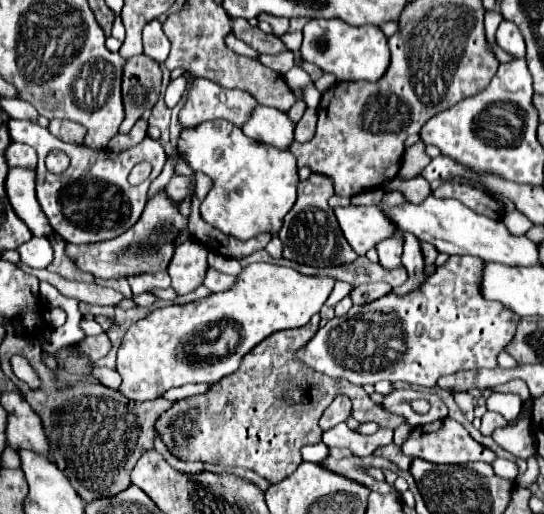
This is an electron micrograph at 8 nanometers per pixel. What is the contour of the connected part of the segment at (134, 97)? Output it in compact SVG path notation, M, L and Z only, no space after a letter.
M139 54L125 60L121 82L125 120L119 126L121 134L127 134L131 126L141 118L141 114L155 106L159 90L161 90L161 70L153 58Z

